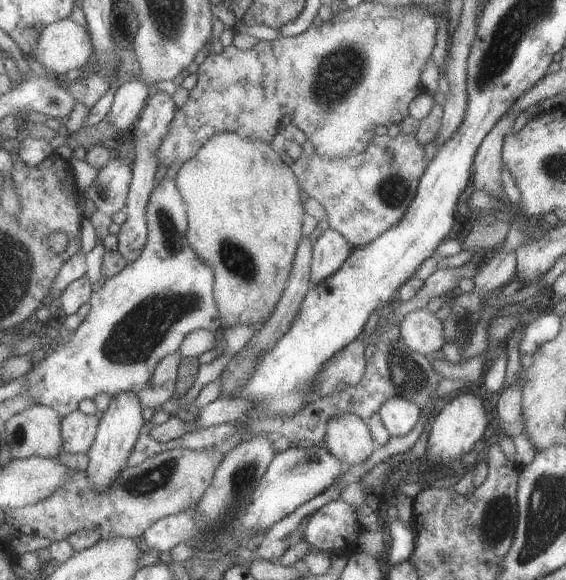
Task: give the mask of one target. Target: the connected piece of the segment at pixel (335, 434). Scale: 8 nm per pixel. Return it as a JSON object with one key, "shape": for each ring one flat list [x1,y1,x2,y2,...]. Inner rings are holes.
{"shape":[[356,414,336,416,329,425,325,444,348,468,361,465,379,446,369,423]]}

